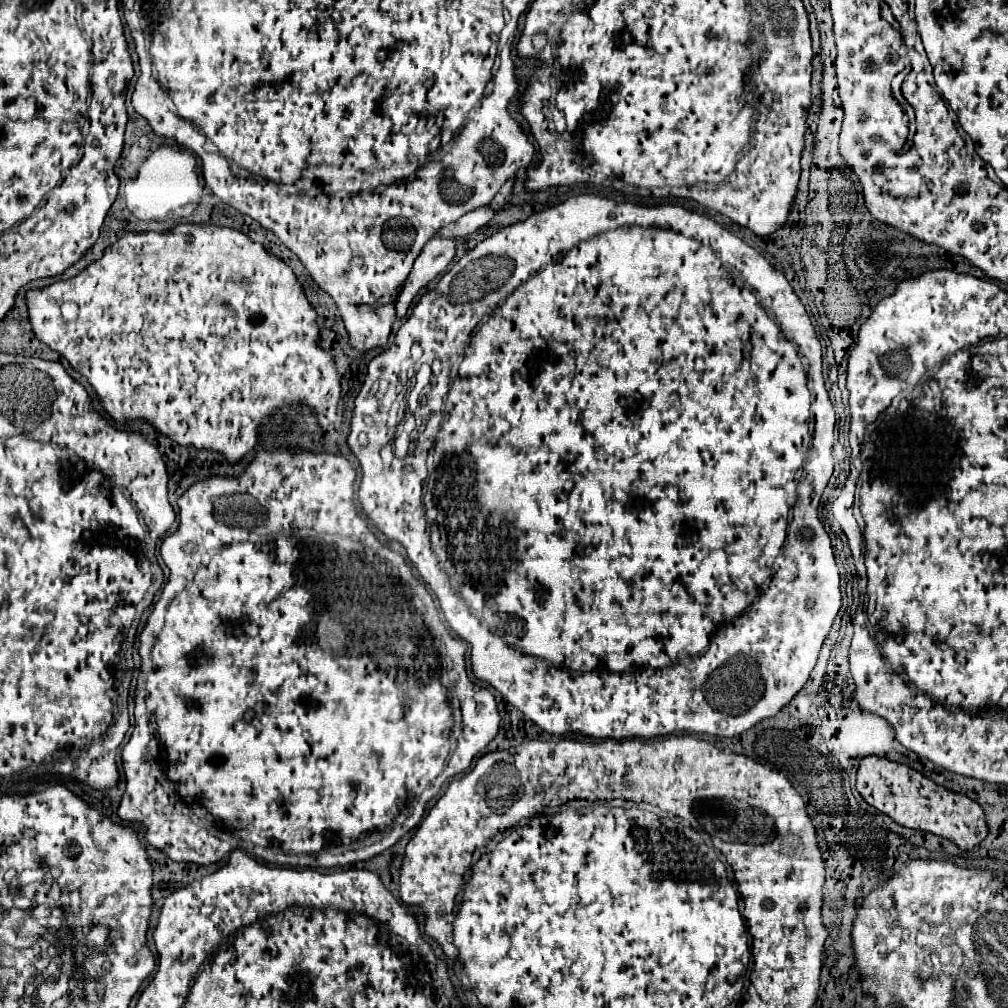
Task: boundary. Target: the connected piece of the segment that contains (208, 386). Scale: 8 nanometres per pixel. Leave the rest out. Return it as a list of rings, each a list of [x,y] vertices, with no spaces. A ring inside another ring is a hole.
[[[180,224],[180,226],[176,226],[172,232],[166,232],[166,234],[158,234],[158,232],[132,234],[132,232],[128,232],[128,234],[124,234],[114,246],[110,246],[98,262],[92,262],[84,272],[80,272],[78,276],[74,276],[74,278],[70,278],[70,280],[56,282],[56,284],[46,286],[46,288],[30,290],[30,292],[26,294],[26,302],[28,302],[30,322],[32,322],[32,326],[34,326],[36,336],[44,344],[48,344],[52,350],[60,352],[60,354],[72,364],[72,368],[74,368],[76,372],[80,372],[82,376],[88,378],[88,382],[94,386],[98,398],[102,400],[102,406],[106,408],[106,412],[108,412],[116,422],[124,422],[124,420],[148,420],[148,422],[152,422],[152,424],[156,426],[158,432],[162,432],[166,438],[174,440],[174,442],[180,444],[180,446],[194,446],[194,448],[216,450],[216,452],[220,452],[228,462],[234,464],[234,462],[242,460],[250,450],[254,450],[254,448],[258,446],[258,426],[260,426],[260,420],[266,418],[268,414],[272,414],[272,410],[276,410],[276,408],[280,408],[280,406],[284,406],[284,404],[294,404],[294,402],[304,402],[304,404],[308,404],[308,406],[314,410],[314,414],[316,414],[316,418],[318,418],[318,424],[320,424],[322,428],[328,426],[328,424],[336,418],[341,401],[340,376],[338,376],[338,372],[336,372],[334,358],[332,358],[326,350],[322,350],[322,348],[316,344],[318,338],[320,338],[320,330],[318,330],[318,326],[316,326],[316,310],[308,304],[308,300],[306,300],[306,296],[304,296],[304,290],[302,286],[300,286],[300,282],[296,280],[294,272],[292,272],[280,258],[270,256],[258,242],[252,242],[246,234],[242,234],[242,232],[238,232],[238,230],[232,230],[232,228],[218,228],[218,226],[212,226],[212,224],[200,224],[200,226],[196,226],[196,224],[192,224],[192,226],[190,226],[190,224]]]

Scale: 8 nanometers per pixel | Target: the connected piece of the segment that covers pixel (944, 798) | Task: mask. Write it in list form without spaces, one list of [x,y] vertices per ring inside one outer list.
[[[868,756],[860,762],[856,788],[870,806],[888,814],[894,822],[906,828],[924,830],[924,832],[932,832],[942,838],[948,838],[960,850],[970,852],[988,834],[984,812],[974,800],[934,784],[924,774],[910,770],[904,764],[896,764],[878,756]]]

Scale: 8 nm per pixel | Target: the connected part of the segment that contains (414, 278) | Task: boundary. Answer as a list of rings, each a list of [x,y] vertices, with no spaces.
[[[432,238],[424,246],[424,250],[416,258],[416,264],[412,266],[412,272],[404,280],[402,290],[396,298],[394,306],[396,306],[396,316],[398,318],[406,316],[406,310],[408,310],[410,302],[414,300],[414,296],[420,292],[420,288],[424,288],[432,278],[436,278],[452,262],[454,250],[456,250],[456,242],[454,240],[444,240],[444,238]]]

